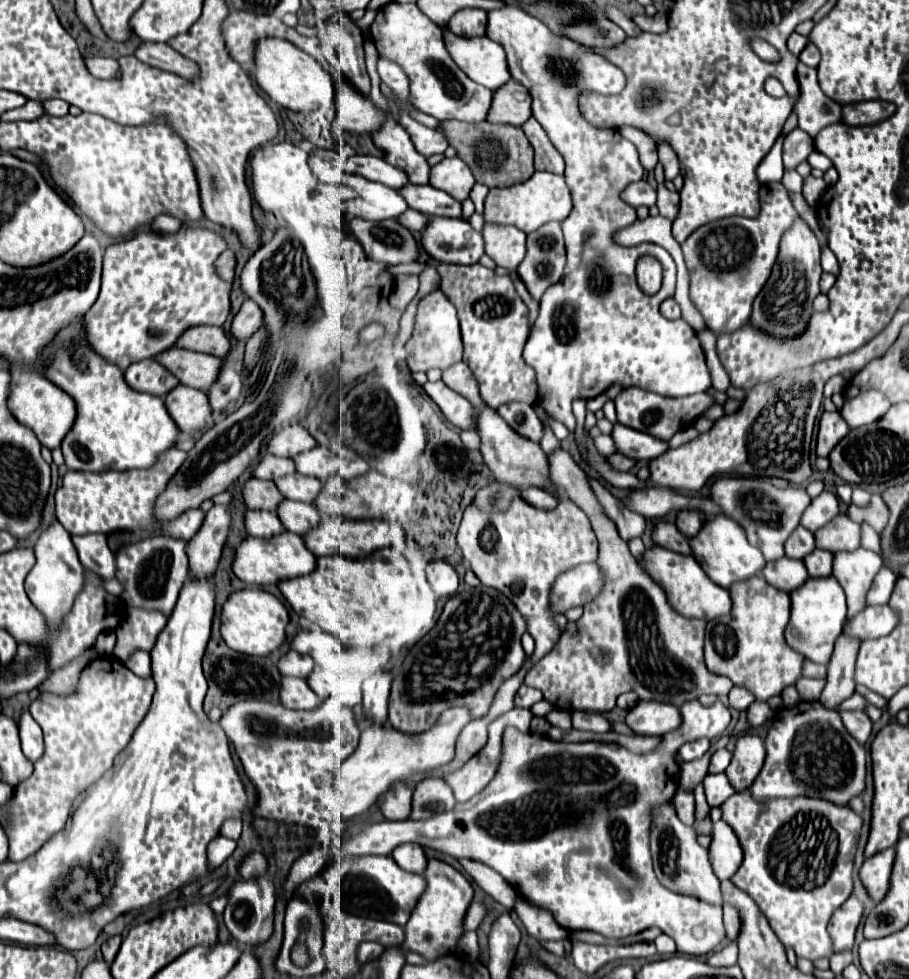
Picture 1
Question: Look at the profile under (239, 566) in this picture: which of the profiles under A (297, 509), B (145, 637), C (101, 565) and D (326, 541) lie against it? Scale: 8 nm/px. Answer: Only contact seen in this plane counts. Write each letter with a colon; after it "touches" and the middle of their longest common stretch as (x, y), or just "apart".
A: touches (294, 532)
B: apart
C: apart
D: touches (309, 548)

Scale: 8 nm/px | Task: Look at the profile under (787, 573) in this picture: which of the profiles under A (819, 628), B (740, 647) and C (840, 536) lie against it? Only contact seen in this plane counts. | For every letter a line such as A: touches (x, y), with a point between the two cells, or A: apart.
A: touches (800, 585)
B: touches (772, 584)
C: apart

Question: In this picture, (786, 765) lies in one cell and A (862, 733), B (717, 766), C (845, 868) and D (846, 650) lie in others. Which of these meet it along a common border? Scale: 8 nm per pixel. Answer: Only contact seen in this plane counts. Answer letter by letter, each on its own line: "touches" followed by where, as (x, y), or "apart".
A: touches (848, 731)
B: apart
C: touches (795, 797)
D: touches (826, 707)

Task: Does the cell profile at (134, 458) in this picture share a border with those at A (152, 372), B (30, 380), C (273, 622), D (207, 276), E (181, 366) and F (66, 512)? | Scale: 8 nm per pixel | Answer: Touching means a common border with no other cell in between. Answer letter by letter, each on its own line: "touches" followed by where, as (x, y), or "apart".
A: touches (139, 391)
B: touches (74, 402)
C: apart
D: touches (95, 352)
E: apart
F: touches (123, 470)

